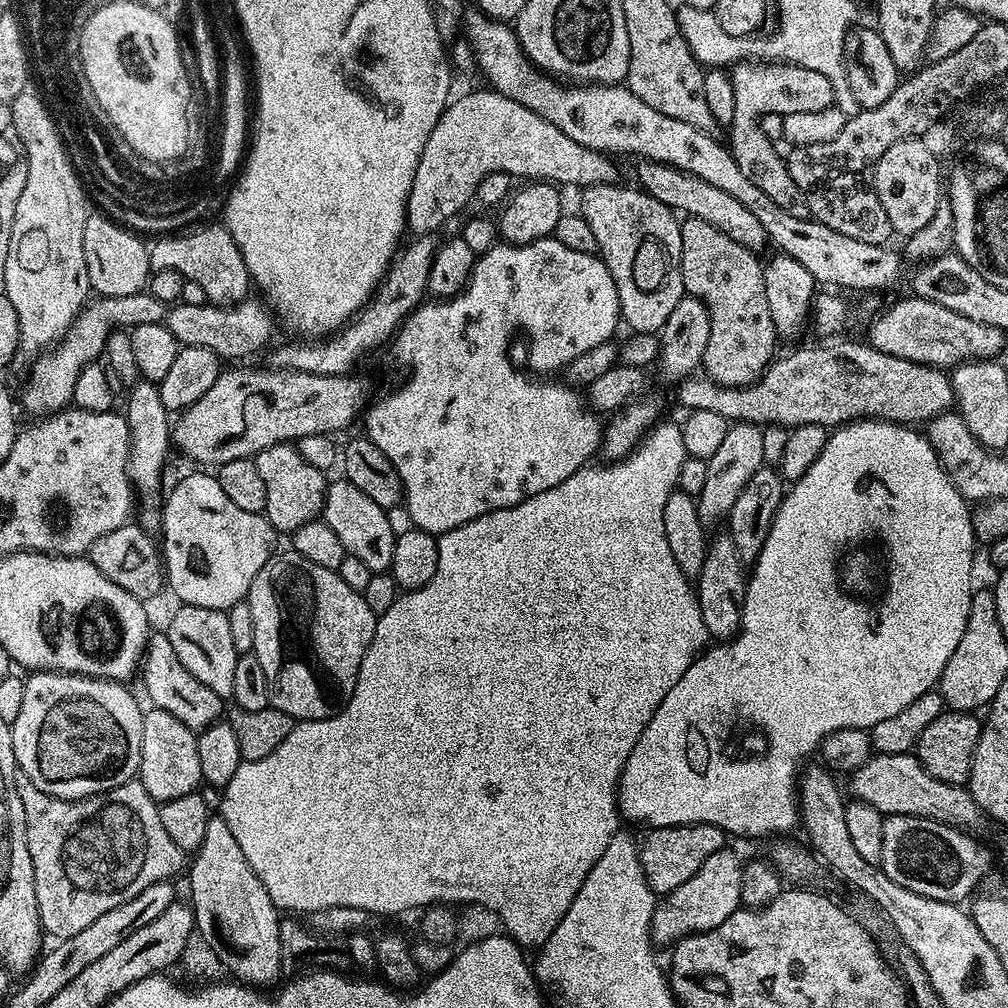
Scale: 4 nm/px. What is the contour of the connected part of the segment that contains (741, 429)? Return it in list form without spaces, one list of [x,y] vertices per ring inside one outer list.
[[[729,423],[722,442],[718,442],[718,450],[714,450],[714,454],[707,460],[706,486],[702,486],[699,496],[695,497],[697,512],[705,525],[711,526],[715,520],[723,521],[751,475],[765,467],[761,429],[758,424]]]

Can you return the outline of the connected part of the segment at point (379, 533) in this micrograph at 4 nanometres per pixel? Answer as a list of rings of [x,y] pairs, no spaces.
[[[339,478],[324,489],[324,511],[322,518],[338,534],[345,553],[354,558],[362,558],[372,573],[387,573],[392,566],[394,546],[396,545],[397,529],[392,529],[389,513],[378,506],[369,495],[358,490],[345,478]]]

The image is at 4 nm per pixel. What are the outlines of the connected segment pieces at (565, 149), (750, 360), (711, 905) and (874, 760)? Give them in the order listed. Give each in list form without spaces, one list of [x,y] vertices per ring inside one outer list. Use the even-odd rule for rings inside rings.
[[[495,90],[488,92],[468,92],[465,96],[457,95],[444,109],[438,118],[426,146],[422,150],[422,158],[418,162],[418,170],[414,182],[408,191],[408,215],[406,228],[412,234],[432,234],[443,220],[456,216],[468,203],[473,203],[476,187],[482,178],[492,176],[495,172],[506,172],[513,178],[539,178],[557,185],[580,184],[615,184],[621,179],[620,172],[611,155],[596,152],[593,148],[574,142],[554,122],[546,122],[534,110],[522,106],[514,98],[504,96]]]
[[[688,216],[680,220],[680,237],[680,273],[684,291],[687,295],[700,299],[708,307],[709,312],[709,344],[704,352],[703,371],[711,380],[717,380],[726,386],[740,388],[744,384],[752,384],[764,373],[778,352],[778,333],[774,326],[774,318],[770,318],[770,306],[766,306],[764,265],[759,259],[756,261],[757,253],[753,249],[742,246],[730,234],[726,234],[710,222],[699,220],[697,216]]]
[[[725,846],[714,854],[710,854],[710,858],[706,858],[706,862],[702,862],[702,866],[694,874],[694,878],[686,878],[686,882],[682,882],[682,886],[678,886],[678,890],[667,893],[657,903],[652,915],[652,938],[657,945],[672,946],[683,940],[685,936],[692,936],[695,932],[714,930],[714,926],[722,926],[722,922],[726,922],[726,918],[730,918],[730,914],[740,911],[742,907],[740,901],[742,898],[742,872],[745,861],[742,857],[740,858],[738,853],[731,852],[730,848]]]
[[[876,752],[871,758],[860,765],[855,772],[851,773],[852,796],[857,800],[862,800],[874,806],[874,810],[883,812],[885,816],[897,816],[906,814],[907,816],[926,816],[934,818],[943,824],[953,824],[955,828],[972,830],[972,827],[979,822],[982,817],[982,810],[974,802],[972,793],[967,787],[958,784],[947,784],[938,778],[929,774],[922,765],[920,759],[914,754],[903,752],[902,754],[886,754],[885,752]]]

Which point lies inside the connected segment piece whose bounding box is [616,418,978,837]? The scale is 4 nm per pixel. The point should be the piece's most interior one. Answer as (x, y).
(862, 590)

